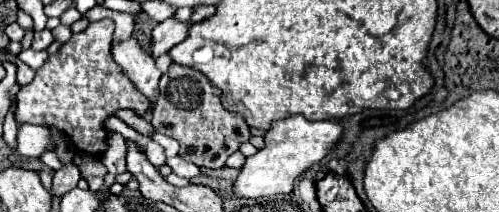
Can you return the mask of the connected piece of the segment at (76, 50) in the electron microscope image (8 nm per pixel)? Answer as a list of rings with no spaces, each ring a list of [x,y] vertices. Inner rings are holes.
[[[109,19],[89,23],[85,31],[73,33],[57,53],[49,55],[45,65],[35,71],[35,79],[17,93],[17,121],[53,125],[71,139],[79,153],[99,155],[107,149],[107,131],[103,121],[109,115],[117,109],[133,109],[137,115],[143,115],[149,101],[125,75],[121,75],[111,57],[113,29],[115,25]]]

